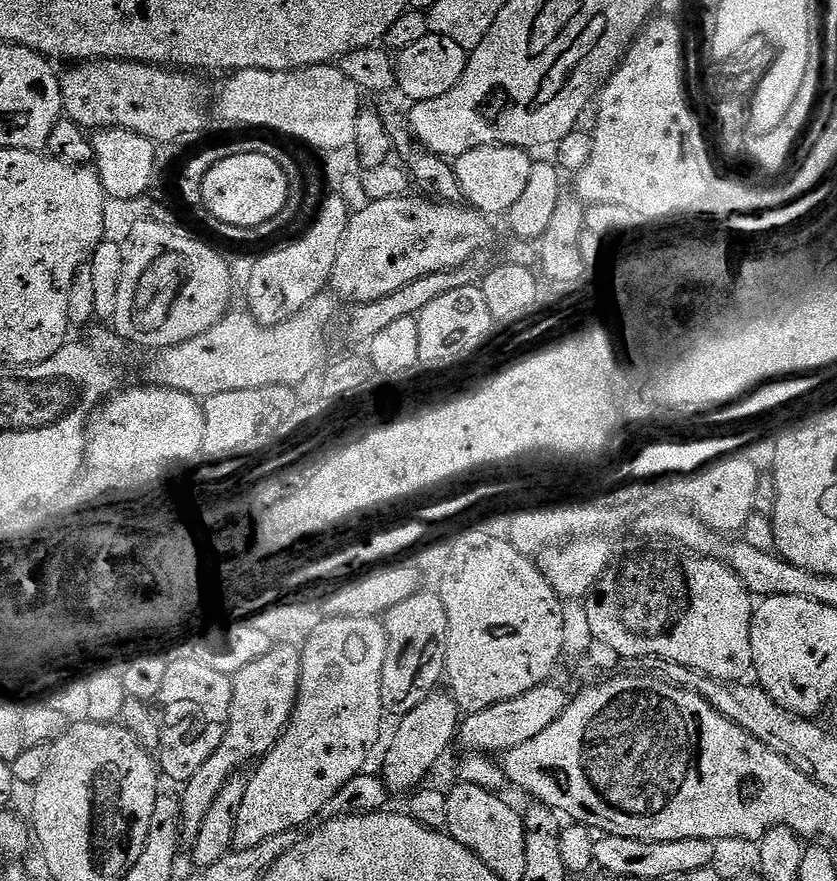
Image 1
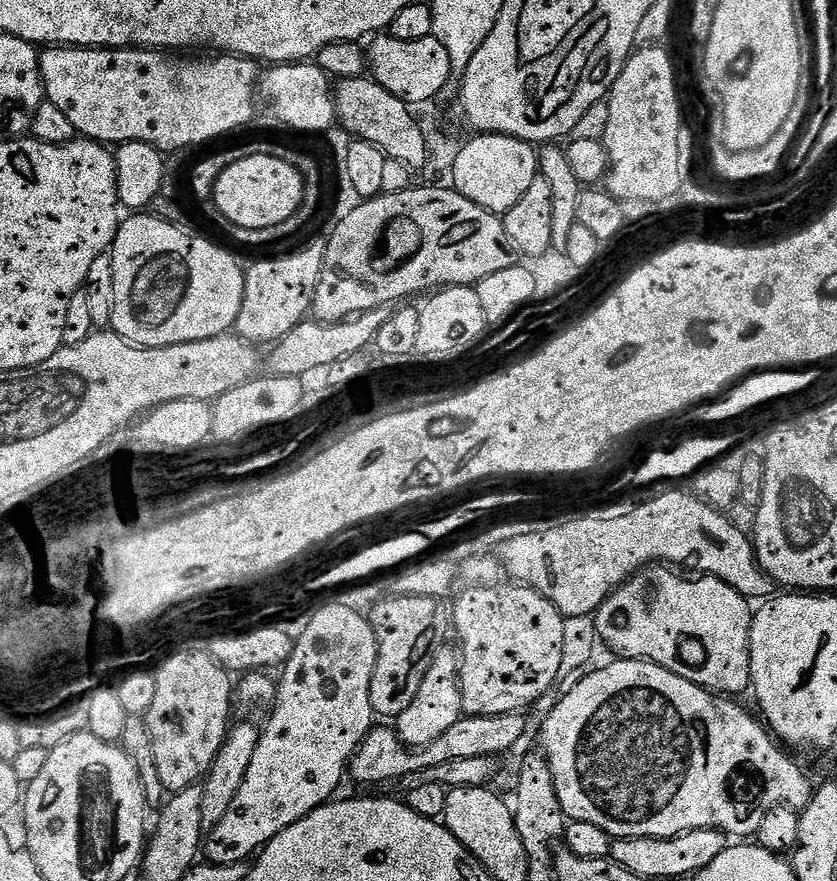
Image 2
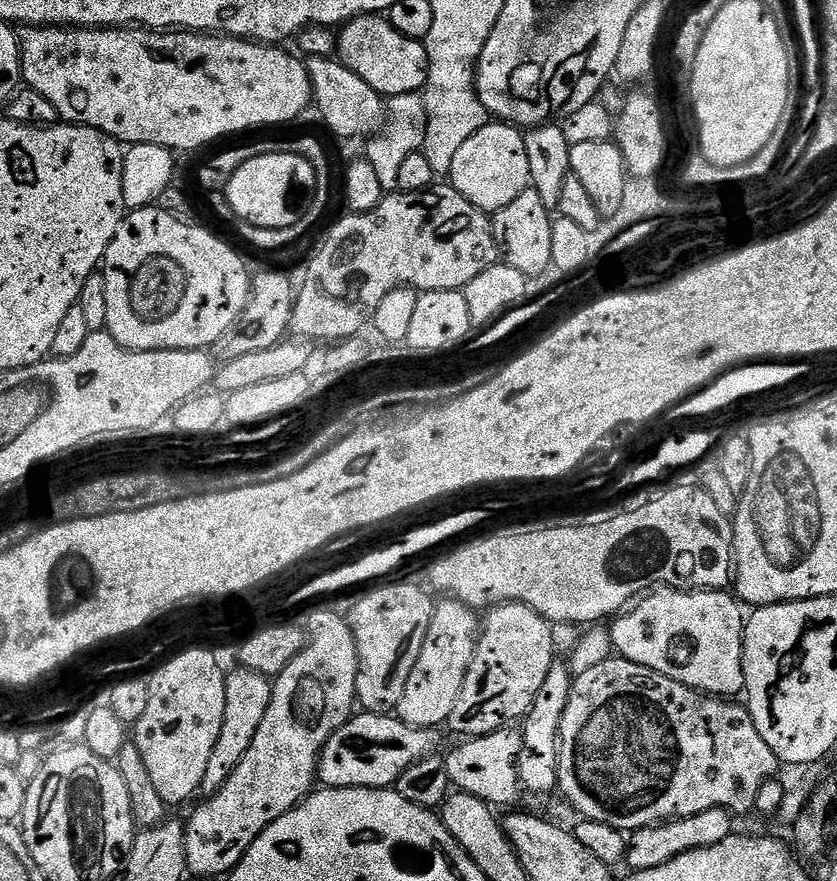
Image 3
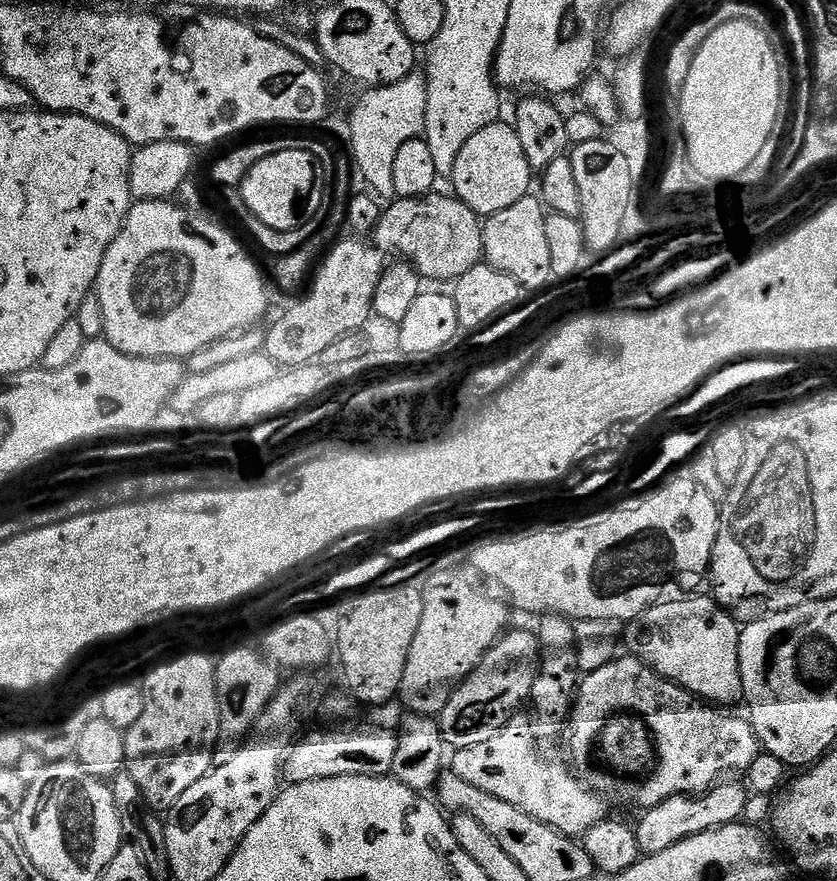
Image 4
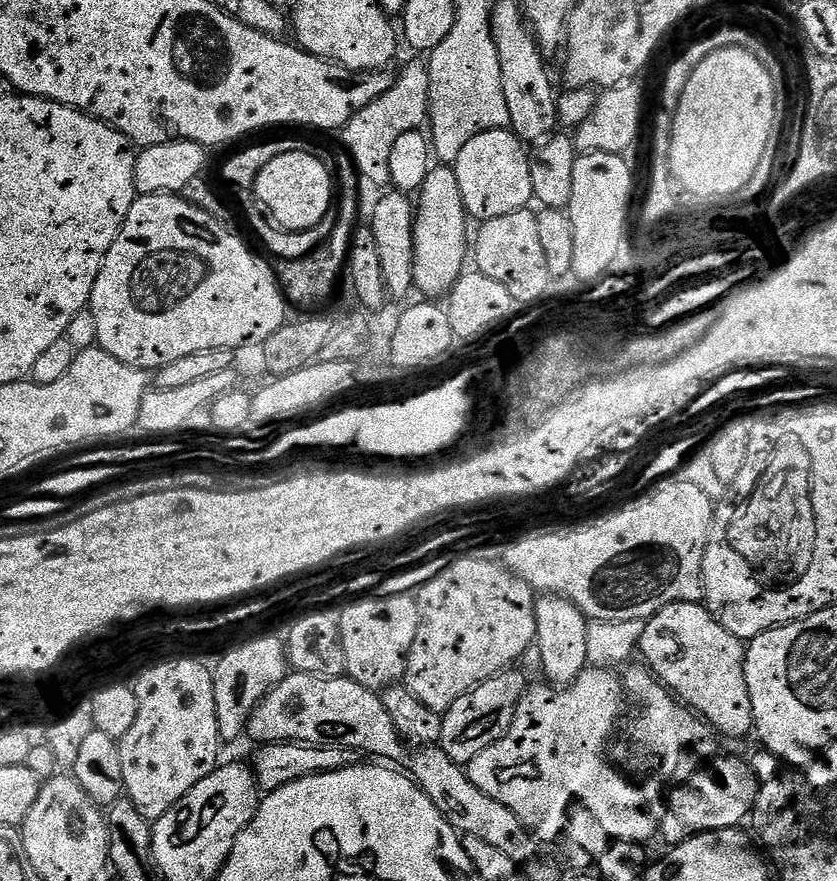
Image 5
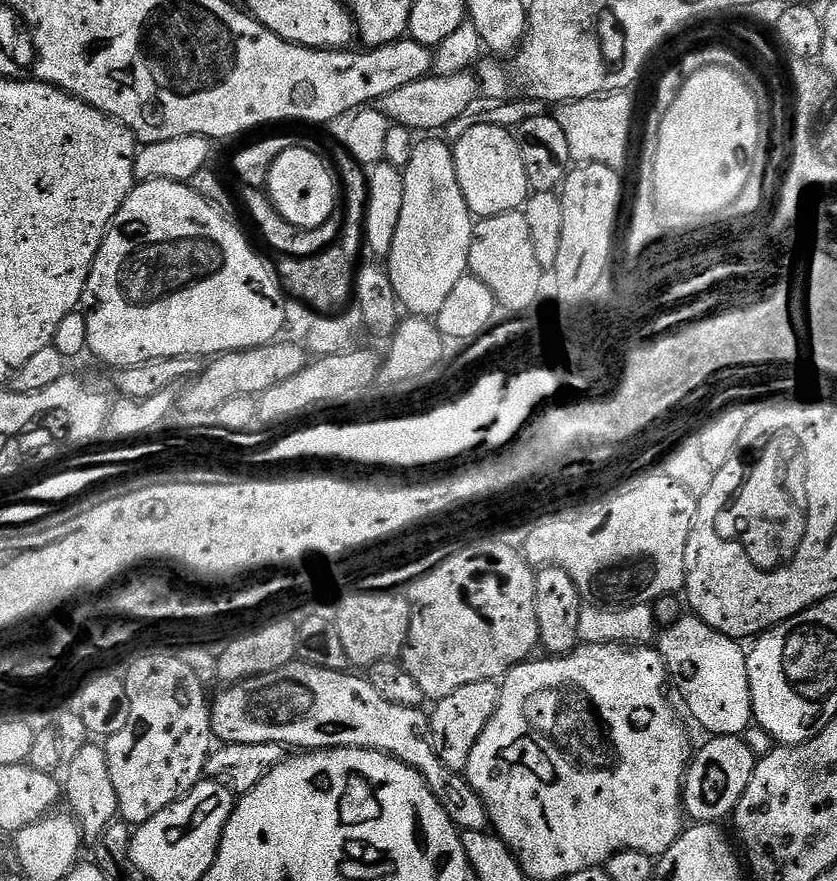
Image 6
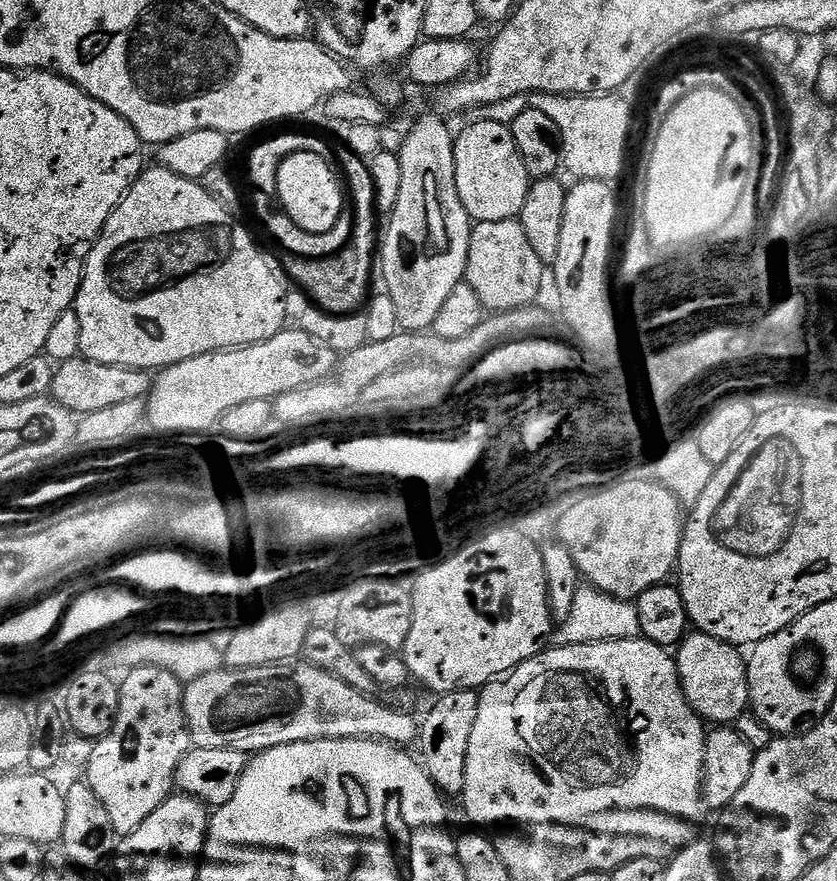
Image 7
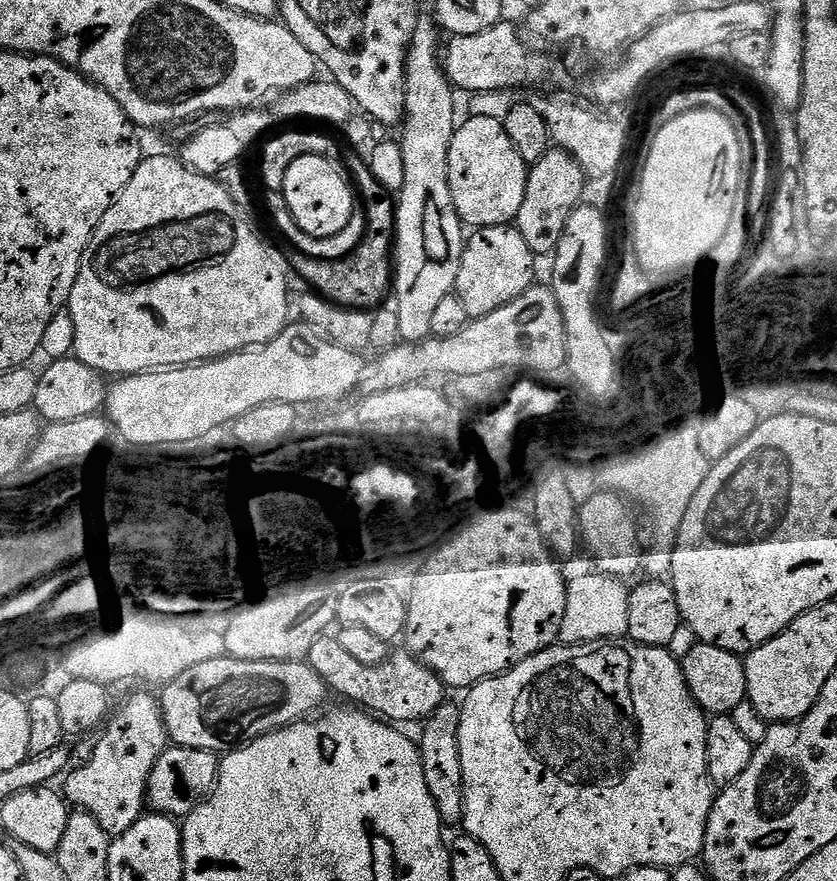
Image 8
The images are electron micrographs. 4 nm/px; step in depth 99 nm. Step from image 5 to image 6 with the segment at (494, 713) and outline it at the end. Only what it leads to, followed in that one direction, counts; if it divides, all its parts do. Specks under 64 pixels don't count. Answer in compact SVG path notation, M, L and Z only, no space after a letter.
M483 680L462 686L462 690L454 690L454 694L435 701L433 708L436 709L431 709L430 712L428 735L433 750L450 771L460 774L467 769L470 750L474 750L474 742L478 742L486 722L494 714L499 697L499 687L491 680Z

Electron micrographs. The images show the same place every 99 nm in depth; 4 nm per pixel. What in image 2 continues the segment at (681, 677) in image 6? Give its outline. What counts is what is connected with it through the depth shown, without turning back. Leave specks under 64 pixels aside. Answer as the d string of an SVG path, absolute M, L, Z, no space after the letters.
M649 566L637 572L635 576L631 576L625 584L620 585L615 592L612 592L606 598L606 602L602 602L602 606L594 613L596 624L596 635L601 641L604 640L610 647L616 651L617 657L625 660L648 660L652 664L662 666L666 670L670 670L674 674L678 674L682 678L686 678L690 682L694 682L699 688L706 688L713 694L736 694L732 692L748 692L752 682L752 671L750 670L750 630L752 629L752 618L754 608L751 603L738 590L734 590L726 582L722 582L716 576L707 574L701 575L696 580L687 580L679 571L673 570L668 566Z

